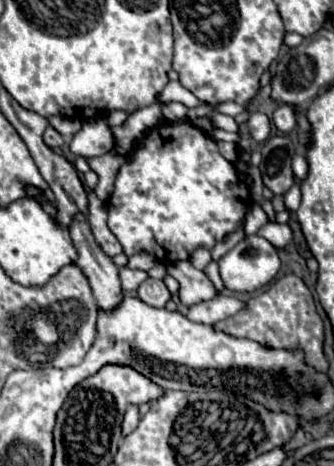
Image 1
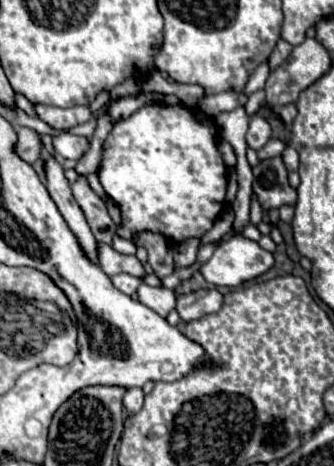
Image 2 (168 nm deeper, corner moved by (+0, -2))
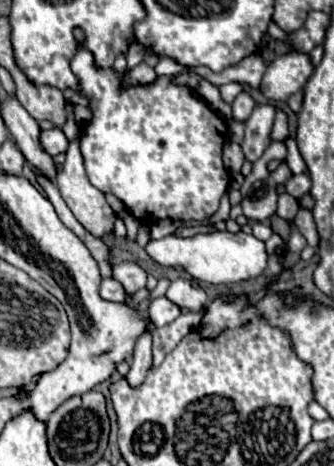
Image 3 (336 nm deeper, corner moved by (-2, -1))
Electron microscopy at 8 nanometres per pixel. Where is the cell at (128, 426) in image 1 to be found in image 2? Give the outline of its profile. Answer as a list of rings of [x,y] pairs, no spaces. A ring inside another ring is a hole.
[[[139,387],[127,389],[127,393],[125,393],[125,397],[123,397],[123,405],[125,405],[127,415],[139,413],[141,407],[143,407],[143,391],[141,391]]]

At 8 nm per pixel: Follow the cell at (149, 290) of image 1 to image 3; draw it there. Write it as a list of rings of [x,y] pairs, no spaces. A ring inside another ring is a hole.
[[[165,296],[153,300],[147,312],[149,312],[149,316],[151,316],[153,326],[157,326],[157,328],[161,328],[161,326],[165,326],[165,324],[171,324],[171,322],[181,314],[179,306],[175,306],[175,304],[173,304],[171,300],[167,300]]]

